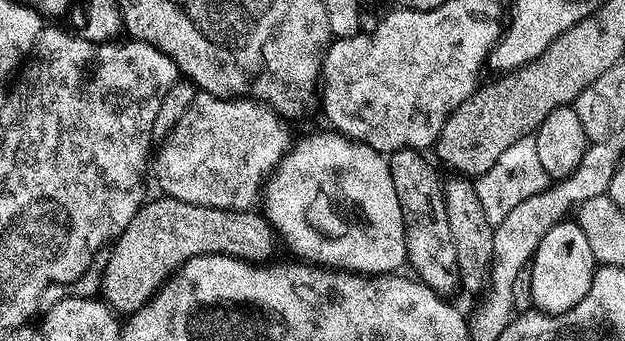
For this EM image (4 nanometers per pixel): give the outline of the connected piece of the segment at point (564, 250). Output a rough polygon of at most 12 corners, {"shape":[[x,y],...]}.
{"shape":[[576,220],[553,225],[531,262],[533,303],[565,313],[595,262]]}

